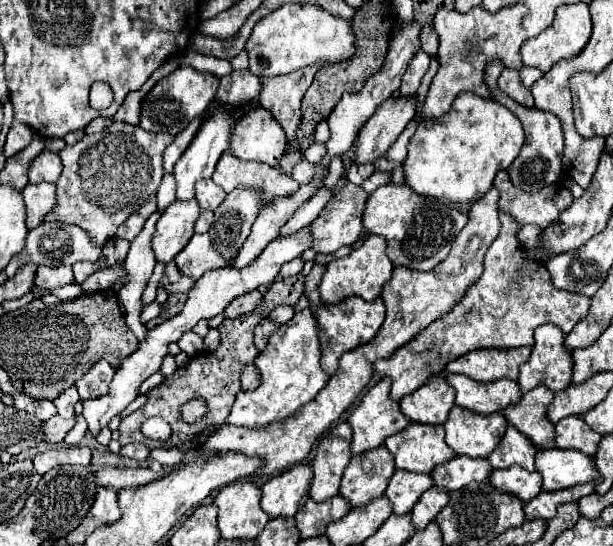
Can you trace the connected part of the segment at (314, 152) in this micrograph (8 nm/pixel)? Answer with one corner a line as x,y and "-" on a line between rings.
314,143
310,149
300,149
302,156
312,164
319,163
326,154
324,143

